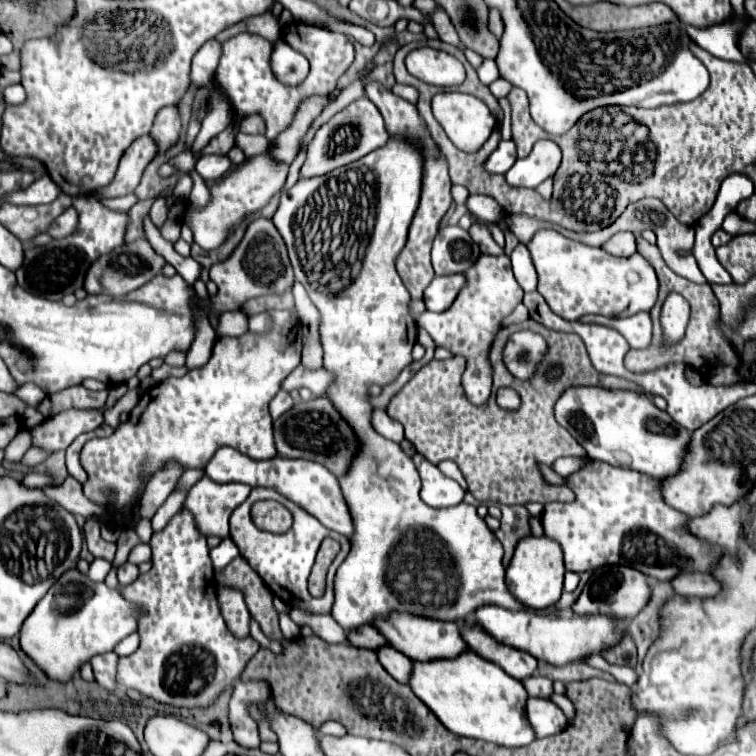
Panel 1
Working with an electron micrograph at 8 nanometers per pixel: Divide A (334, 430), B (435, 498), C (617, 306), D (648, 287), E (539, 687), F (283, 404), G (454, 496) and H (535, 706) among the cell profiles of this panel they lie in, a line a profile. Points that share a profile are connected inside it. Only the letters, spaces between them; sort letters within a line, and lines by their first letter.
A
B G
C D
E
F
H

